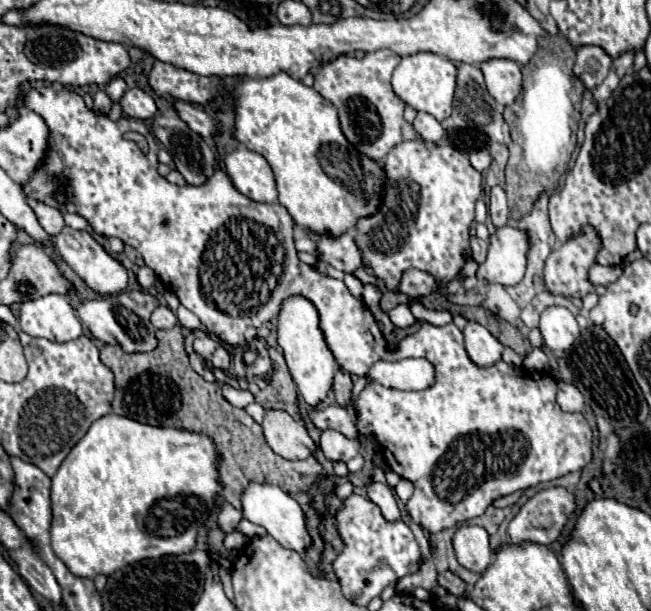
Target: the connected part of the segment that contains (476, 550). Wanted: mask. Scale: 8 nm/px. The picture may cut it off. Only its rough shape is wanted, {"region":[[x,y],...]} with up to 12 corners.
{"region":[[460,526],[452,542],[464,568],[482,574],[494,554],[482,526]]}

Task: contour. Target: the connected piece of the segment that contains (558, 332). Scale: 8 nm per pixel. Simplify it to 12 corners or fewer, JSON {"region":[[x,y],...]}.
{"region":[[562,306],[542,312],[540,332],[550,350],[568,350],[580,336]]}

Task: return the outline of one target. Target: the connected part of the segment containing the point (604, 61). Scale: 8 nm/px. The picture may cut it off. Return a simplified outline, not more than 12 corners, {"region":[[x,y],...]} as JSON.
{"region":[[598,46],[576,50],[574,76],[588,90],[608,76],[612,58]]}

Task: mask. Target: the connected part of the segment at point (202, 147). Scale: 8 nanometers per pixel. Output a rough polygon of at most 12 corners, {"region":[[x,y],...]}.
{"region":[[176,114],[152,130],[188,184],[216,172],[214,150]]}

